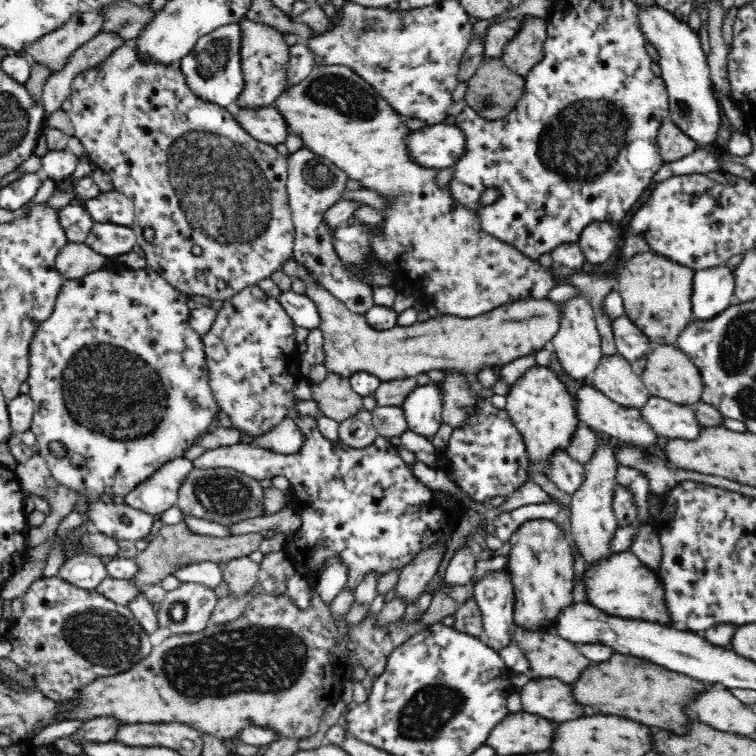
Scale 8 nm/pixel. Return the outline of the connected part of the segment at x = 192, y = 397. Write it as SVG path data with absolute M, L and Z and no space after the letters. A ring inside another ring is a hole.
M120 268L118 270L100 269L78 279L65 279L62 292L57 297L55 308L46 321L41 322L30 341L29 346L29 375L27 382L30 386L29 395L34 401L34 414L31 431L36 435L39 445L38 455L46 459L46 464L52 476L66 488L78 491L88 498L96 498L100 494L108 496L126 496L140 482L148 480L165 462L180 457L198 438L208 432L208 426L214 424L212 416L219 411L218 403L212 395L209 385L209 370L206 353L204 352L203 335L190 325L189 296L180 293L162 275L154 269ZM51 442L61 442L65 445L66 456L56 458L48 449Z

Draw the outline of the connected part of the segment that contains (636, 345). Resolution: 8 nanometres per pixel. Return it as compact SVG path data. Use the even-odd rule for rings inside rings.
M626 314L612 321L613 337L617 352L628 359L630 364L636 359L648 356L649 338L627 317Z

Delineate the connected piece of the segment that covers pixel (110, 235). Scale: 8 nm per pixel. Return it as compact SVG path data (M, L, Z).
M96 222L85 243L109 259L137 249L137 237L131 227Z

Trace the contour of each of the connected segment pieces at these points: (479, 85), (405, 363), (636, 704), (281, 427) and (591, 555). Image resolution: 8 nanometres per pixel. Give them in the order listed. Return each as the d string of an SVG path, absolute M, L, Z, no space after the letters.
M485 58L475 74L469 78L464 100L480 116L497 120L507 116L520 100L525 88L525 78L511 71L501 58Z
M294 257L288 259L282 269L288 276L304 282L305 296L314 301L318 309L321 318L319 329L323 332L323 364L327 372L346 378L356 372L366 371L381 381L391 381L415 377L430 370L453 370L473 378L484 368L514 362L550 344L559 329L561 308L564 306L548 298L520 300L474 318L438 314L426 322L376 330L368 324L365 315L353 313L324 289Z
M616 652L608 662L586 668L572 684L572 696L576 702L590 706L594 712L624 716L644 726L672 730L674 734L684 734L686 726L690 724L688 716L684 714L684 706L688 698L696 694L696 690L704 690L704 684L684 674L664 670L662 666L652 666L652 662Z
M285 418L263 436L254 439L252 445L258 445L275 453L296 454L305 442L304 434L296 418Z
M610 444L596 445L593 455L588 462L583 464L584 482L574 494L571 494L571 527L570 534L576 545L576 549L582 553L586 559L587 566L595 563L597 560L609 557L613 553L610 548L610 541L614 536L614 531L619 527L614 509L612 509L612 500L614 500L614 486L616 485L616 450Z

